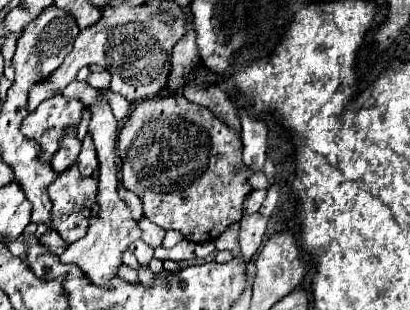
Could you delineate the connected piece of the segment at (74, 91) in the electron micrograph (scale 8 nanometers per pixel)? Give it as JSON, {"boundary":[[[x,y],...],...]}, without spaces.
{"boundary":[[[73,80],[73,82],[61,92],[61,96],[65,96],[65,98],[77,98],[77,100],[81,100],[85,106],[87,106],[89,102],[93,102],[93,98],[97,98],[97,94],[101,94],[101,92],[95,90],[95,88],[91,88],[87,82],[79,82],[79,80]]]}

